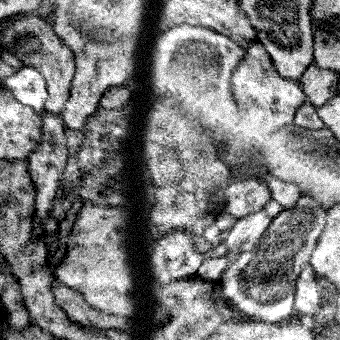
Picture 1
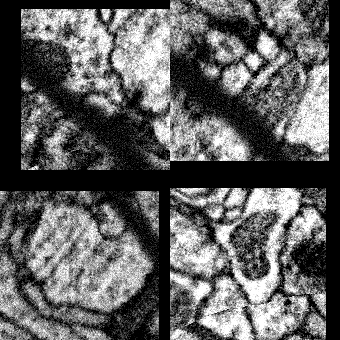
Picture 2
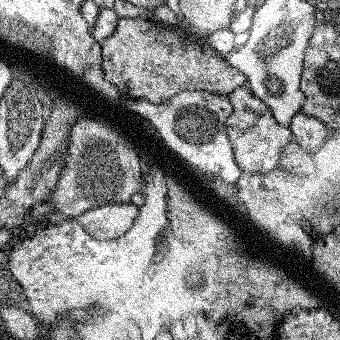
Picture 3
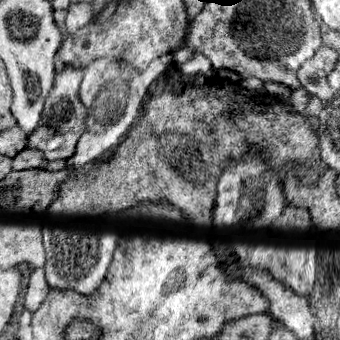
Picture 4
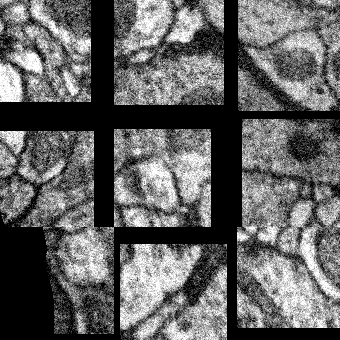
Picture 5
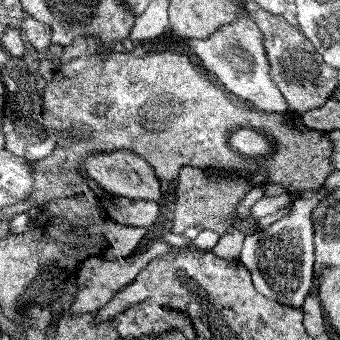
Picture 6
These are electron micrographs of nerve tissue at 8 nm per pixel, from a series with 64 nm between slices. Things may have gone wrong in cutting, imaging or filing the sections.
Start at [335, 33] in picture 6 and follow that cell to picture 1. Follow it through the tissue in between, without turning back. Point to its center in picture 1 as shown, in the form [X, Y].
[281, 16]

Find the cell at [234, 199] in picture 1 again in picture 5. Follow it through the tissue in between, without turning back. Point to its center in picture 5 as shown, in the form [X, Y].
[321, 193]

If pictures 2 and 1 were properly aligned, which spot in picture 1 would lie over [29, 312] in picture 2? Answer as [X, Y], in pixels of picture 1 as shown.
[72, 324]

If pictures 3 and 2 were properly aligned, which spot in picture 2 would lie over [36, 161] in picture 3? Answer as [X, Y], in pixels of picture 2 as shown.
[28, 148]

